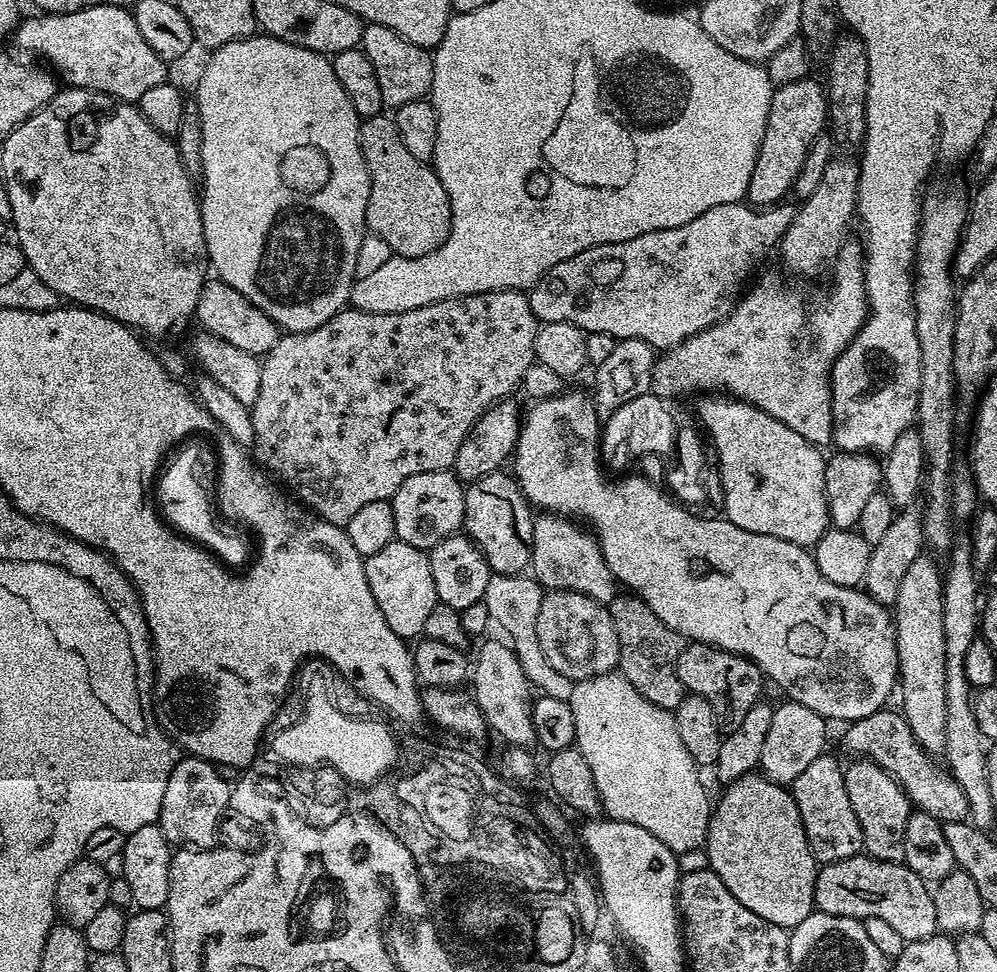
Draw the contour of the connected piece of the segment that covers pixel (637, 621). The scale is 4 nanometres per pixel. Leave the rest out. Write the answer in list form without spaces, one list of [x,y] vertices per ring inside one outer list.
[[[617,594],[607,609],[614,622],[614,634],[618,634],[620,675],[628,679],[642,698],[654,702],[654,706],[675,710],[686,695],[676,673],[678,654],[682,654],[686,643],[684,637],[670,630],[670,626],[666,626],[666,622],[662,622],[662,618],[635,594]]]

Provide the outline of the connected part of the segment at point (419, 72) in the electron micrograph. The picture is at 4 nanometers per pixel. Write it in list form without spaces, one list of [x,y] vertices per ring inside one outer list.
[[[370,23],[364,25],[359,47],[374,65],[374,74],[378,74],[378,87],[382,90],[385,109],[394,110],[398,106],[406,106],[406,102],[423,100],[431,93],[434,66],[433,53],[429,49],[414,46],[414,42],[406,42],[406,38],[402,38],[402,34],[394,34],[390,26]]]

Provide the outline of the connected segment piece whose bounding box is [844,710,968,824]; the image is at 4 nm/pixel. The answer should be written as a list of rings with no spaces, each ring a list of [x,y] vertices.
[[[881,710],[861,720],[851,721],[845,727],[848,728],[844,732],[845,750],[853,752],[851,754],[853,757],[873,760],[875,764],[882,766],[882,770],[890,773],[904,788],[904,793],[919,811],[930,814],[933,818],[944,824],[958,822],[959,820],[968,820],[968,799],[966,798],[966,794],[962,794],[962,786],[958,786],[958,782],[952,777],[951,772],[945,770],[939,763],[936,765],[932,761],[935,759],[920,747],[919,742],[914,738],[914,734],[906,722],[906,718],[899,711],[888,711]]]

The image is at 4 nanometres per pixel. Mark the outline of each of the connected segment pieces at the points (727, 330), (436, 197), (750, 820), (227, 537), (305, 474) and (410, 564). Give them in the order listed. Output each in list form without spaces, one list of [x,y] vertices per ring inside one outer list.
[[[845,243],[834,261],[831,274],[832,281],[828,288],[805,300],[803,294],[794,285],[787,284],[782,277],[762,277],[741,295],[724,319],[686,338],[678,346],[667,349],[655,361],[651,385],[654,392],[667,398],[683,398],[682,396],[688,396],[691,392],[731,394],[735,399],[745,400],[747,404],[753,404],[758,410],[778,418],[778,422],[790,426],[790,430],[802,434],[802,438],[806,438],[811,444],[831,445],[832,367],[868,317],[864,257],[859,243]]]
[[[388,114],[367,117],[360,126],[360,149],[370,174],[367,231],[378,234],[398,256],[422,258],[422,254],[438,250],[450,234],[450,198],[435,171],[406,150],[395,119]]]
[[[762,774],[738,778],[723,791],[720,801],[715,801],[712,817],[708,819],[708,867],[722,878],[726,890],[730,890],[746,910],[754,910],[754,914],[758,914],[758,918],[766,918],[766,922],[774,922],[789,930],[796,928],[802,918],[814,911],[812,899],[818,861],[812,856],[806,830],[802,826],[802,814],[798,814],[791,791],[783,784],[770,783]]]
[[[156,456],[156,468],[152,468],[144,501],[156,524],[172,529],[182,540],[195,543],[196,552],[212,556],[228,576],[248,576],[248,572],[260,564],[260,556],[264,556],[264,536],[260,536],[256,524],[243,524],[242,517],[232,516],[232,512],[224,508],[221,473],[208,472],[204,480],[196,480],[196,472],[180,472],[180,468],[172,472],[172,468],[164,468],[164,460]]]
[[[515,288],[459,296],[453,300],[434,302],[430,306],[418,306],[418,310],[394,314],[374,314],[349,306],[344,311],[334,314],[330,322],[318,326],[318,330],[281,335],[276,345],[262,357],[262,386],[258,390],[258,398],[250,405],[256,435],[254,444],[255,447],[260,447],[259,463],[303,507],[315,512],[326,522],[346,526],[350,518],[354,518],[354,514],[362,510],[362,506],[367,506],[370,502],[391,500],[398,486],[406,482],[406,478],[414,478],[414,474],[451,469],[454,458],[458,458],[458,446],[462,446],[474,422],[478,422],[478,418],[490,405],[511,397],[512,391],[515,388],[517,391],[521,387],[526,370],[530,370],[536,359],[534,338],[537,327],[538,321],[534,310],[530,310],[527,295],[521,289]]]
[[[395,539],[390,546],[382,546],[378,554],[365,556],[364,569],[370,594],[374,594],[374,602],[378,602],[382,618],[386,618],[386,626],[390,626],[390,630],[404,641],[415,641],[423,633],[426,618],[430,618],[430,610],[434,610],[438,602],[428,552],[418,546],[410,546],[410,542]]]

